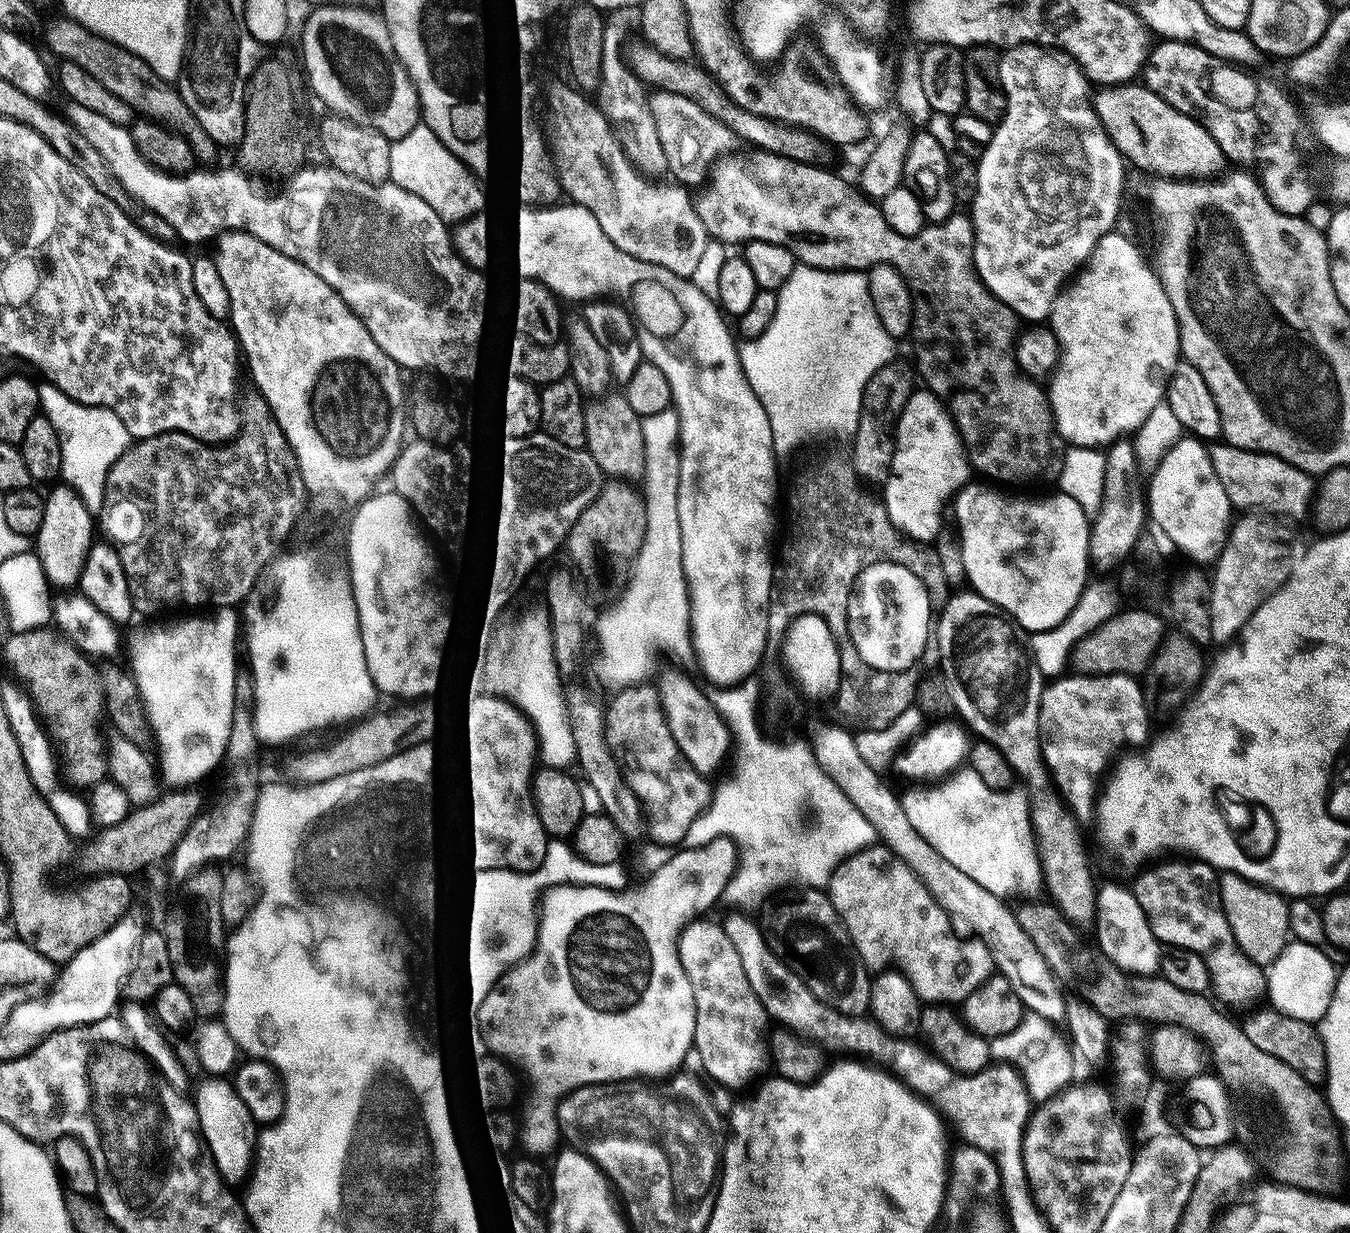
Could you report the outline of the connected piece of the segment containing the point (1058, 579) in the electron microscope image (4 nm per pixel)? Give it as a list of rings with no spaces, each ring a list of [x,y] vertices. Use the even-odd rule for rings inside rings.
[[[969,483],[960,489],[954,500],[956,520],[960,523],[958,539],[967,583],[979,596],[1017,620],[1025,632],[1031,634],[1050,630],[1062,623],[1070,610],[1074,610],[1089,583],[1090,517],[1084,513],[1082,506],[1078,506],[1078,502],[1074,502],[1074,498],[1063,494],[1048,496],[1045,500],[1023,500],[1020,496],[1007,496],[999,492],[1004,491],[999,487],[984,484]]]

